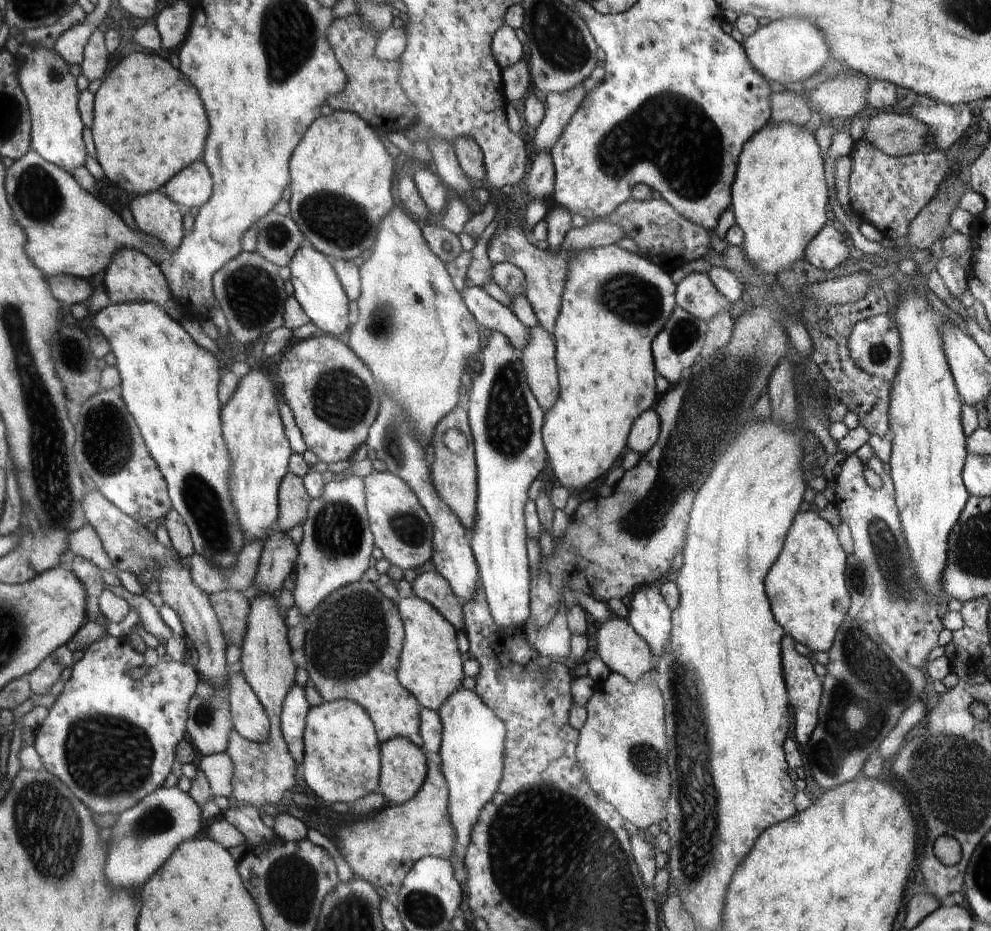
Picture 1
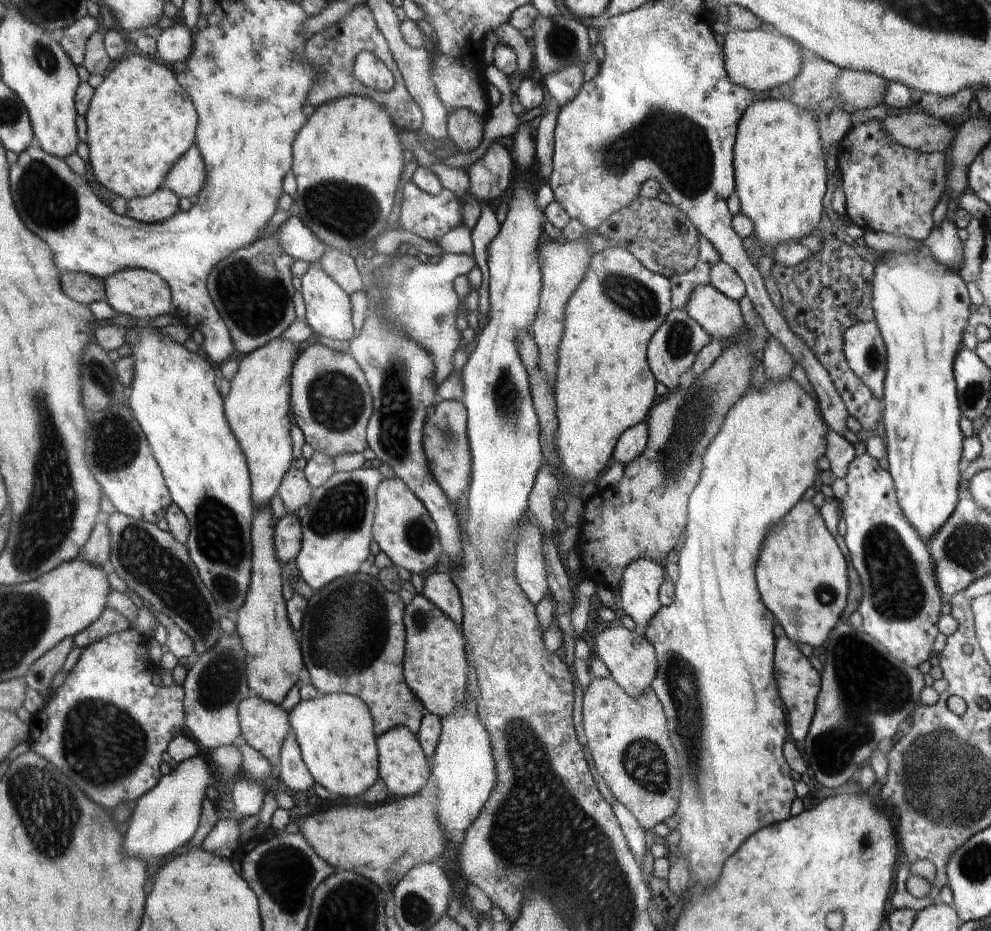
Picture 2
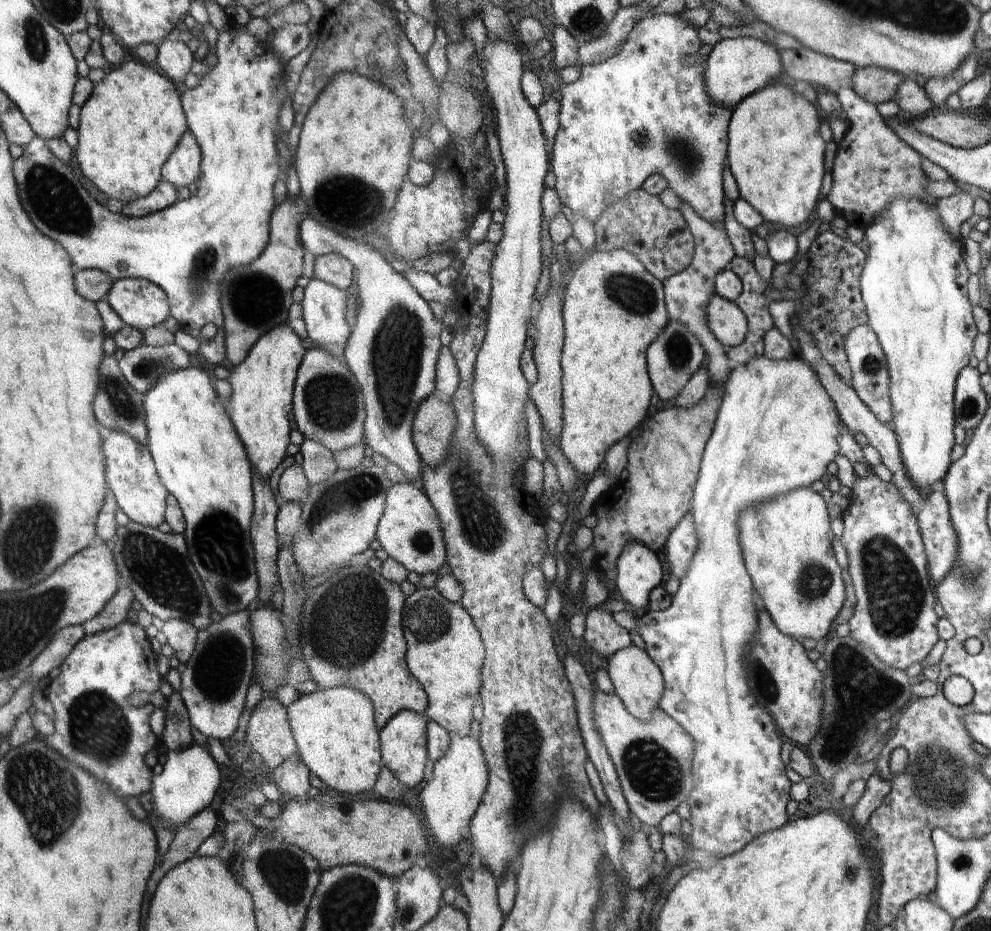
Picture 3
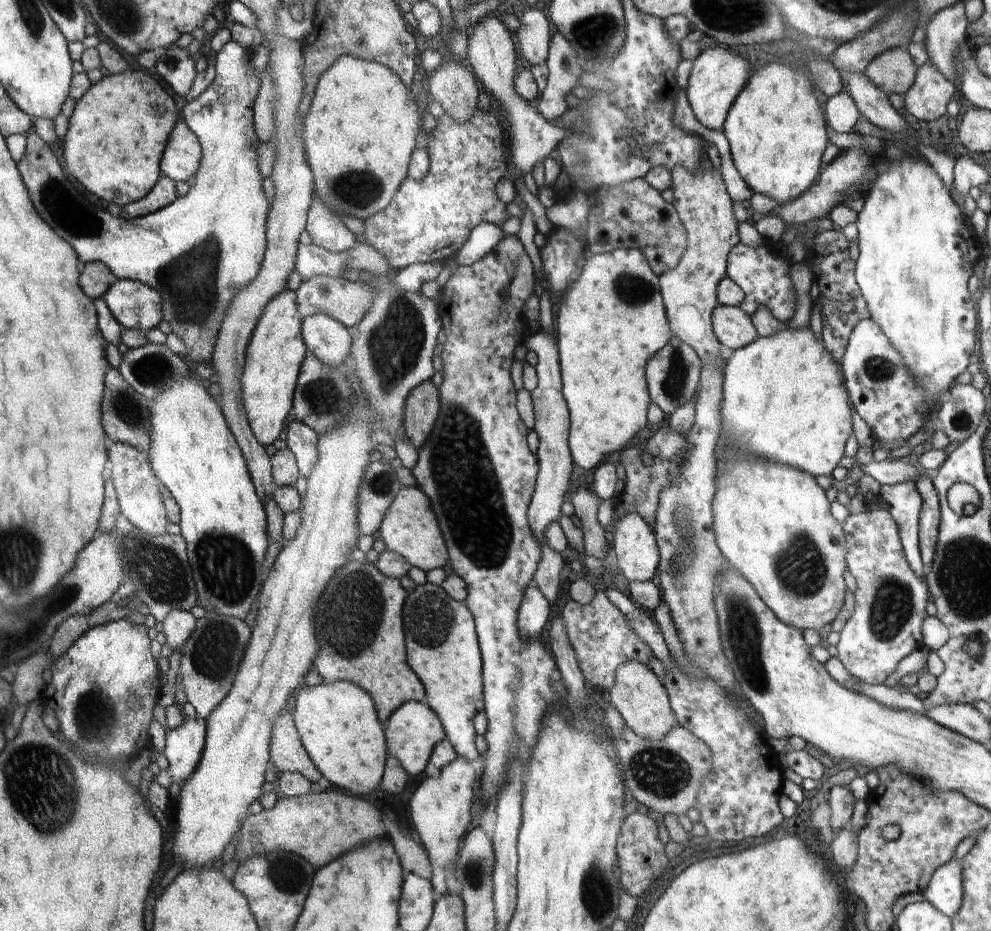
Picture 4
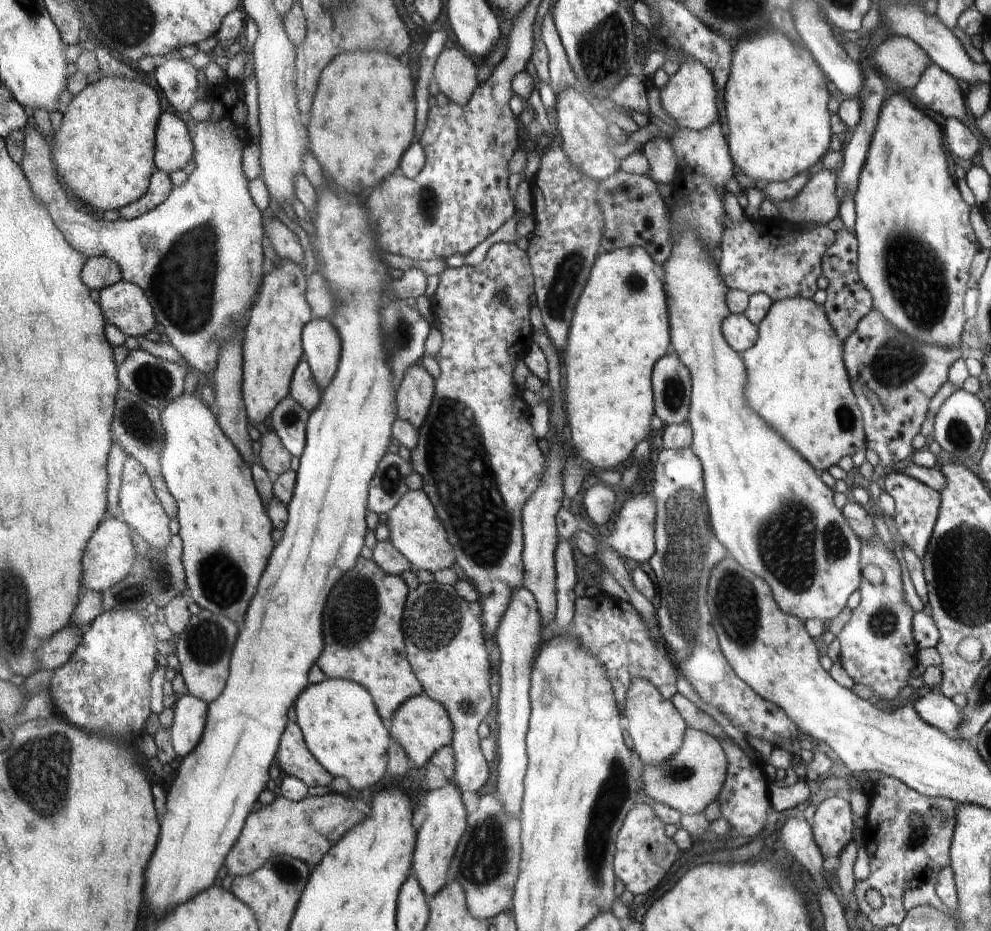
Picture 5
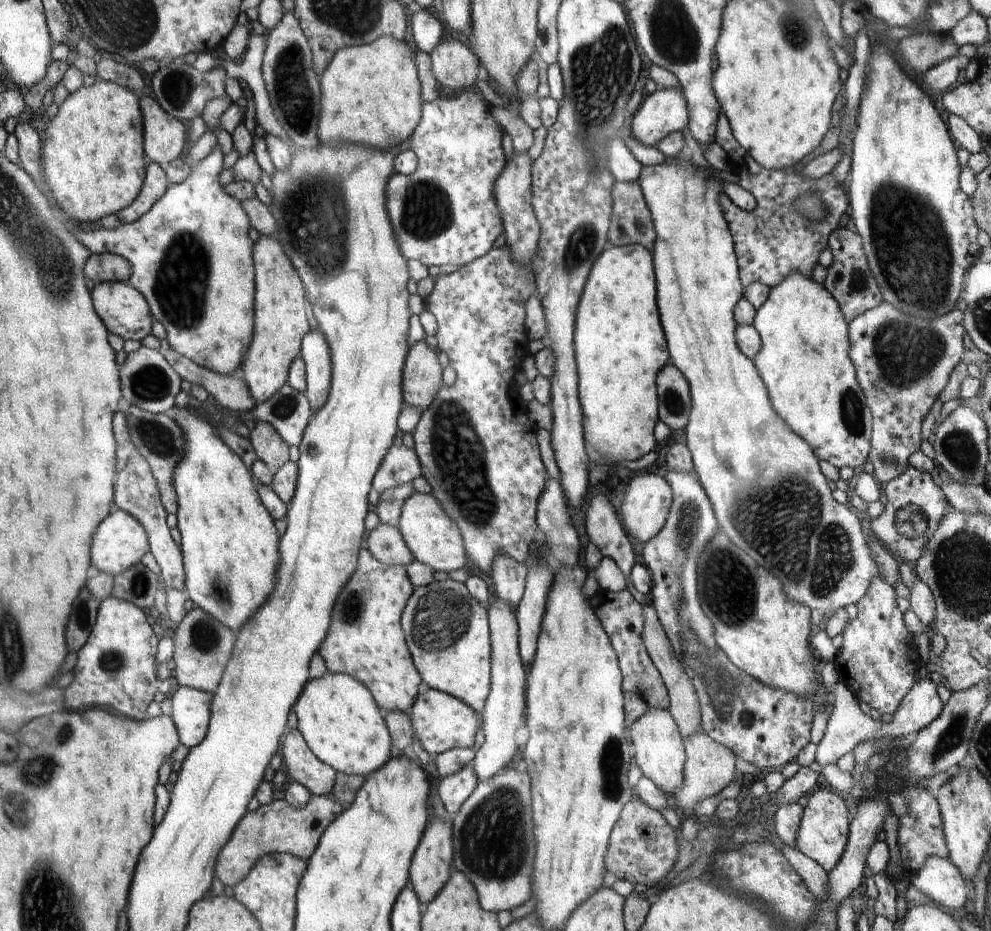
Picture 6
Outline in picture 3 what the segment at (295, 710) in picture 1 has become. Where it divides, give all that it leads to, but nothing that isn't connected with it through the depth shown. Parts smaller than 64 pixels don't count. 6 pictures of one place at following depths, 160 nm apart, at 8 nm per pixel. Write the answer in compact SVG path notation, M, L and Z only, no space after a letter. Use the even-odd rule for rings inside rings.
M288 759L274 770L274 780L278 788L290 798L305 798L311 787L311 772L298 759Z

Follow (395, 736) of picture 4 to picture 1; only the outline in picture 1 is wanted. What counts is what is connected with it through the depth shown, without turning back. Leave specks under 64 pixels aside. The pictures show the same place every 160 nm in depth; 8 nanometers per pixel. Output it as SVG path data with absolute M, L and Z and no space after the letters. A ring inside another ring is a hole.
M404 737L381 743L380 791L389 804L408 802L428 778L424 752Z

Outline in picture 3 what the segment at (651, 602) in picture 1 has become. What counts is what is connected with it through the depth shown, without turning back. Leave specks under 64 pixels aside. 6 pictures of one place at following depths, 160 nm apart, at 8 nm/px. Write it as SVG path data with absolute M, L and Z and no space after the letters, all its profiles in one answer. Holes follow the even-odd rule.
M630 543L621 552L620 558L616 562L616 567L618 570L616 586L628 608L637 613L647 610L649 596L653 588L658 587L662 582L662 578L664 578L664 570L662 570L662 564L656 556L656 552L648 548L644 543Z

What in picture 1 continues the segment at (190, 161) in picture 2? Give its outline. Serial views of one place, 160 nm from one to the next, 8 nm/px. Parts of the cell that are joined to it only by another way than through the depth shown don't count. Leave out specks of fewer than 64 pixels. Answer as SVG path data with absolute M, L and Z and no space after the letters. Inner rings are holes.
M198 160L198 164L190 163L182 172L174 175L165 187L167 196L176 204L188 209L202 207L213 194L212 174L204 162Z

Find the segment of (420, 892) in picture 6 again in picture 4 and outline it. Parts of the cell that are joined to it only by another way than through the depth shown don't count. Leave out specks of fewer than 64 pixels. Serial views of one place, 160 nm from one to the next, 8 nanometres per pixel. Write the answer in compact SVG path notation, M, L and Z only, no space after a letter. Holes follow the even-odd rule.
M457 757L453 763L441 770L438 778L427 777L423 780L410 800L412 822L432 864L431 884L436 899L446 894L446 866L452 864L456 856L459 856L460 838L464 836L468 824L472 822L470 820L472 818L470 806L474 802L472 782L474 782L474 768L471 762Z

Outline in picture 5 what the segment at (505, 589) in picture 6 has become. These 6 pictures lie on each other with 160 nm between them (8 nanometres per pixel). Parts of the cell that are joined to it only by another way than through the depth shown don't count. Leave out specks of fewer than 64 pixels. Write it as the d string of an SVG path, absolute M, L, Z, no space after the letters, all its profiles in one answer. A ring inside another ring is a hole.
M524 586L518 588L513 594L509 610L506 611L504 618L501 620L497 638L494 640L497 656L496 699L498 700L498 714L496 715L498 716L496 793L500 796L502 804L505 805L508 816L520 812L522 778L526 774L528 764L526 738L532 710L530 701L531 676L534 660L536 660L535 650L542 646L542 629L538 604L534 594L526 590Z

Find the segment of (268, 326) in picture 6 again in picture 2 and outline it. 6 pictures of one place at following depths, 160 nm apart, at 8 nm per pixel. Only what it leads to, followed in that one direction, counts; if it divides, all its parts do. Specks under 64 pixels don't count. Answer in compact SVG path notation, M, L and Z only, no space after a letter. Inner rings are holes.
M271 340L266 346L257 348L242 358L239 368L230 381L228 396L225 400L225 411L229 427L241 445L245 459L249 460L250 476L253 479L253 497L255 507L268 507L270 499L277 493L280 480L286 468L292 464L292 440L290 440L290 376L296 366L296 346L291 340Z

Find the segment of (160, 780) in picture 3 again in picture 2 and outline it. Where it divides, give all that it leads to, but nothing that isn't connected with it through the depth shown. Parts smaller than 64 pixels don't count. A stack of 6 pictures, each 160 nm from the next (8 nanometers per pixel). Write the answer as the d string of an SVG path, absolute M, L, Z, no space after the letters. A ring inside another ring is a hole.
M201 751L200 754L179 762L176 769L171 770L166 775L162 775L161 782L152 791L148 791L137 800L133 813L128 819L130 825L124 833L126 835L125 848L128 854L142 856L146 860L152 858L152 856L162 859L162 856L180 852L182 847L196 834L201 820L201 812L204 810L206 788L216 786L216 778L212 776L212 772L210 772L206 760L202 758L202 754L203 752Z

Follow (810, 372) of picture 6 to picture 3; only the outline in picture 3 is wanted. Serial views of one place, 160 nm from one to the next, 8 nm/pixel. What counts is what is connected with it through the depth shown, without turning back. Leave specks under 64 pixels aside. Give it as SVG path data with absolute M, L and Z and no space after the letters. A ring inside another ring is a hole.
M758 355L757 358L750 359L748 363L737 363L733 365L728 380L724 383L724 395L721 396L721 408L717 412L716 424L713 432L705 444L705 452L701 458L697 484L693 490L691 510L694 520L697 523L697 535L700 537L700 547L694 555L693 563L690 565L686 576L680 580L680 585L676 595L673 596L670 606L663 611L645 610L639 613L640 636L646 644L645 651L658 664L665 679L665 692L662 695L659 707L664 712L670 712L674 720L682 725L687 733L694 739L696 754L693 756L693 790L690 791L689 798L685 801L690 806L691 816L689 821L692 824L692 834L687 838L694 844L698 855L714 855L718 858L726 856L741 848L744 848L755 836L764 835L773 830L782 828L788 822L786 814L786 804L790 800L790 786L792 782L784 774L784 762L780 760L780 748L782 740L780 734L776 732L776 721L764 708L758 706L756 699L749 693L746 686L744 669L741 665L742 647L756 630L757 625L757 606L754 602L754 588L752 578L747 571L743 556L743 548L740 542L740 518L750 507L757 506L758 503L765 502L767 498L776 495L785 495L786 491L792 491L798 487L810 487L812 482L822 478L826 472L826 466L834 460L840 452L841 424L836 401L829 395L829 391L821 383L817 372L802 358L794 356L785 359L773 359L765 355Z

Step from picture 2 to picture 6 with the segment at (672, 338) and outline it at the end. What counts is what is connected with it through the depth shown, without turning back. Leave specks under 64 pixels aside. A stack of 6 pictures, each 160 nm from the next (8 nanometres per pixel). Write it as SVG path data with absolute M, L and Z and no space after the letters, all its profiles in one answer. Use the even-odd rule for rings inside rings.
M673 363L657 374L659 420L672 430L683 431L689 423L693 400L689 382Z

